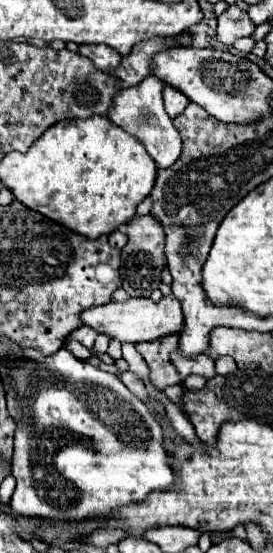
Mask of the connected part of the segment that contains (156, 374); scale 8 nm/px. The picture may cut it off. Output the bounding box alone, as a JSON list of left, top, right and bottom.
[136,336,180,390]

